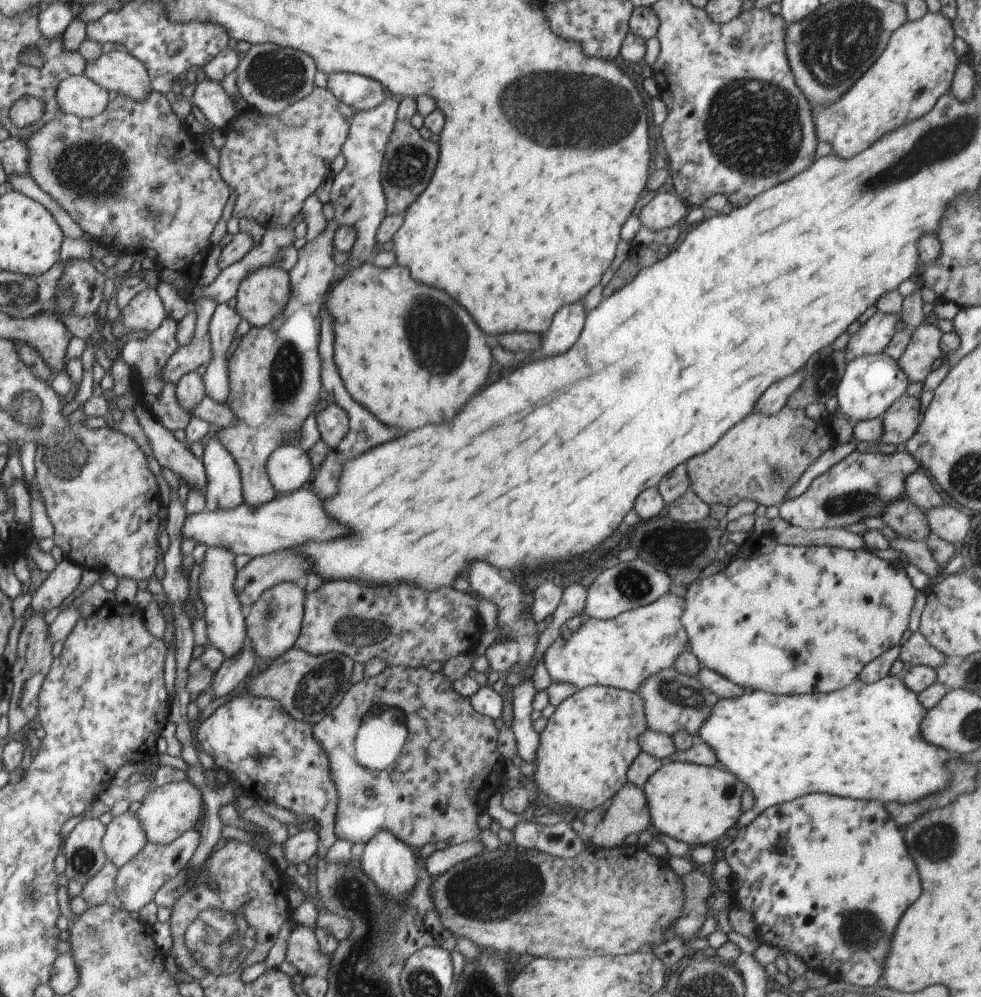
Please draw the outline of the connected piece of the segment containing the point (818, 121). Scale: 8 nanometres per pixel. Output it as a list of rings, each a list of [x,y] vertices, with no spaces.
[[[928,11],[918,20],[907,20],[889,36],[889,41],[880,58],[852,86],[848,94],[844,94],[838,102],[828,108],[818,108],[818,112],[814,110],[813,120],[817,139],[826,141],[833,148],[833,152],[848,159],[870,148],[885,132],[892,131],[930,112],[936,101],[950,90],[953,76],[961,61],[954,51],[954,38],[952,19],[945,13]]]

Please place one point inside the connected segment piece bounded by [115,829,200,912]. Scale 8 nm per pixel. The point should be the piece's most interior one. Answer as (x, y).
(138, 882)

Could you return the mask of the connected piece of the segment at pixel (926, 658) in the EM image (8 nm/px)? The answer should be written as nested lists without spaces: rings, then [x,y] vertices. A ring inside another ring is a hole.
[[[918,630],[912,633],[909,640],[900,644],[899,658],[904,664],[926,665],[938,668],[946,662],[946,655],[940,652],[929,640]]]

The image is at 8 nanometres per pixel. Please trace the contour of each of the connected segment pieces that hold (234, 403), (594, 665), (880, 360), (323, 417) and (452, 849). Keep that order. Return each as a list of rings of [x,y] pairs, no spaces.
[[[334,219],[327,222],[326,228],[311,242],[297,250],[298,260],[289,270],[291,295],[286,308],[276,315],[265,327],[252,327],[244,336],[233,356],[229,359],[228,376],[231,394],[228,402],[236,415],[237,421],[229,427],[216,429],[215,436],[235,458],[241,473],[243,502],[251,509],[256,509],[278,497],[267,475],[265,464],[268,457],[282,444],[293,444],[291,436],[300,428],[306,418],[313,414],[322,388],[322,363],[319,357],[319,340],[321,333],[321,308],[325,295],[331,286],[338,266],[334,262],[334,234],[342,226]]]
[[[669,592],[652,604],[626,611],[613,619],[588,619],[582,622],[580,629],[572,633],[568,642],[560,640],[546,650],[543,661],[557,683],[574,684],[577,689],[590,685],[604,685],[636,693],[637,690],[657,672],[672,669],[676,659],[689,646],[689,638],[681,621],[686,599]]]
[[[882,352],[848,361],[835,396],[838,399],[840,412],[846,414],[856,424],[882,417],[895,400],[906,394],[909,384],[910,380],[899,364]]]
[[[336,403],[326,406],[313,417],[317,421],[317,428],[321,439],[332,450],[349,433],[348,413]]]
[[[464,841],[457,845],[450,845],[443,850],[434,851],[425,860],[425,867],[427,871],[433,874],[442,874],[449,871],[453,866],[479,855],[486,847],[480,841]]]

